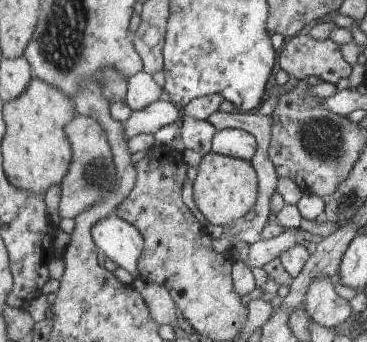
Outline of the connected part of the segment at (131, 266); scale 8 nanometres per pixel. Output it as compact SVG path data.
M114 213L98 221L92 235L99 251L128 271L134 279L142 278L138 261L144 251L144 237L132 222Z

